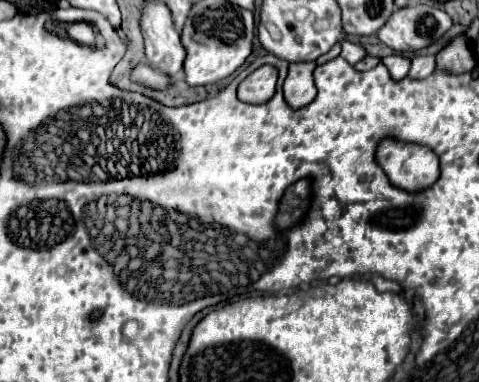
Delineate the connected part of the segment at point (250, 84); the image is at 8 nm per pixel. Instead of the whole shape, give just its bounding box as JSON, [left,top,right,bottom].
[238,65,276,103]

